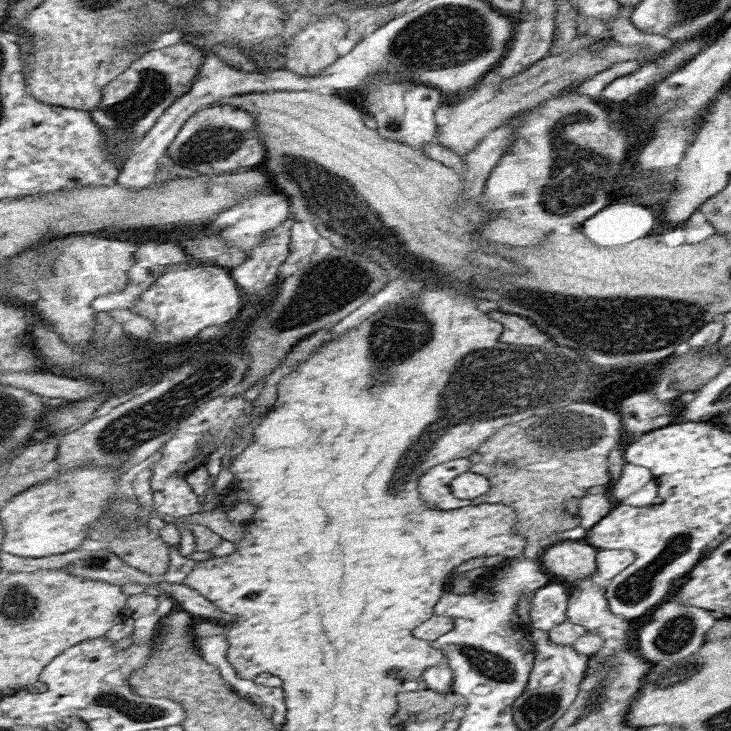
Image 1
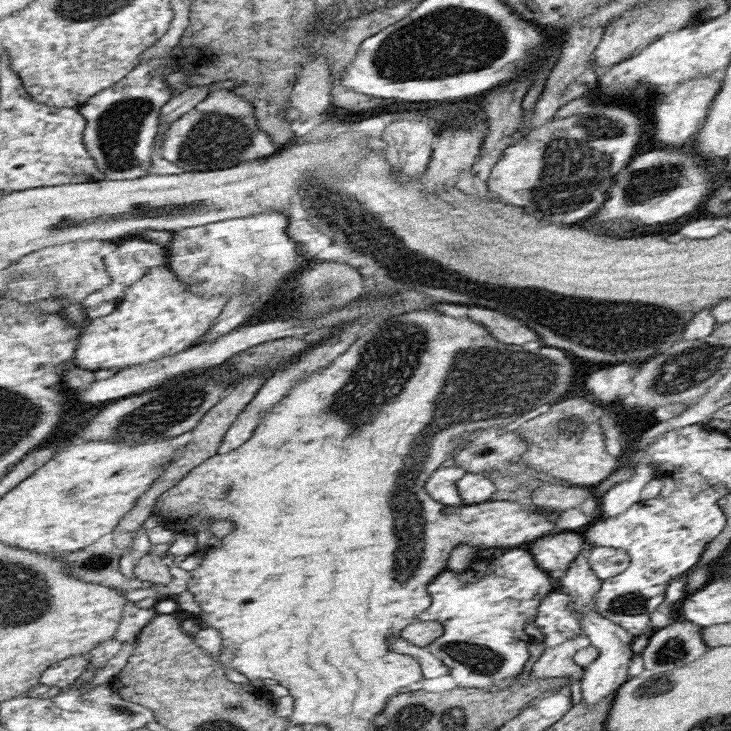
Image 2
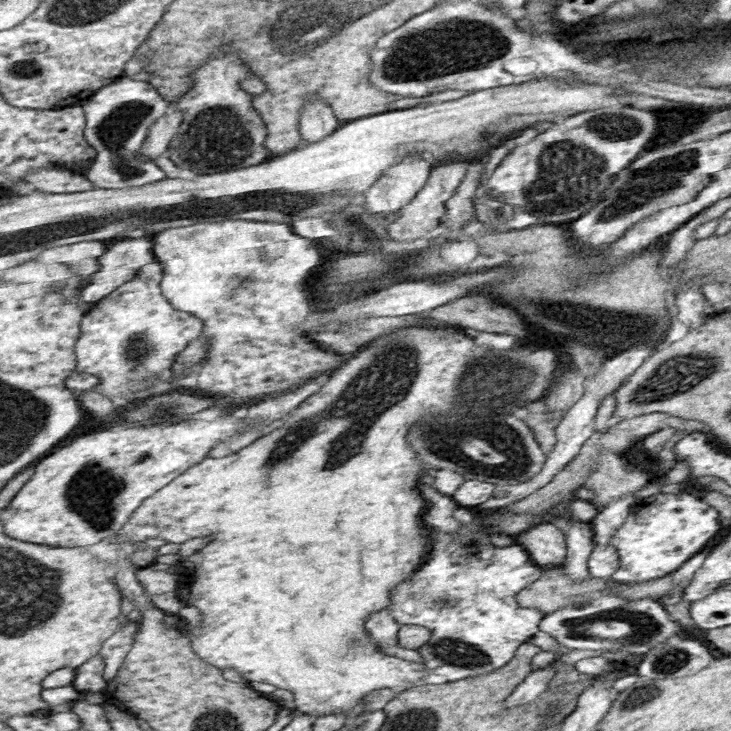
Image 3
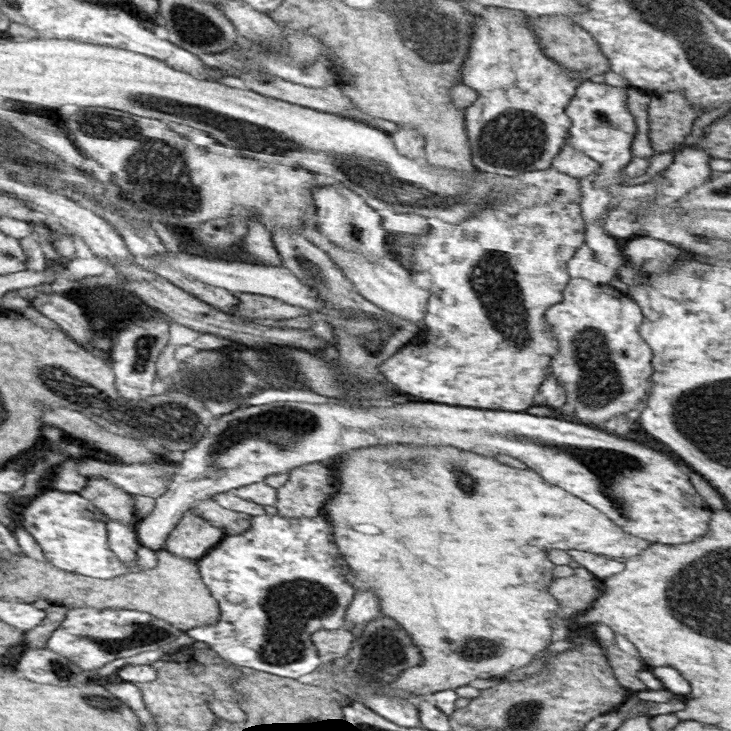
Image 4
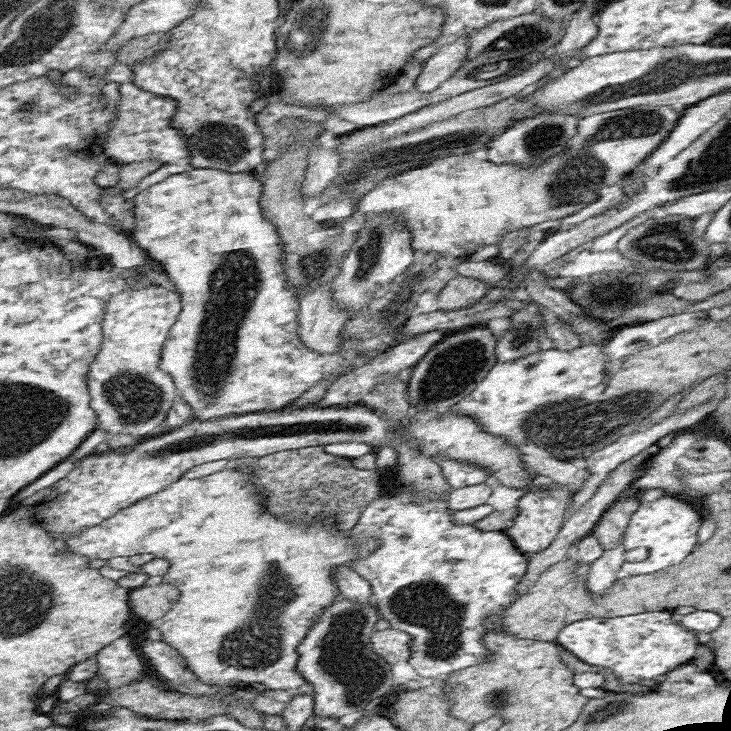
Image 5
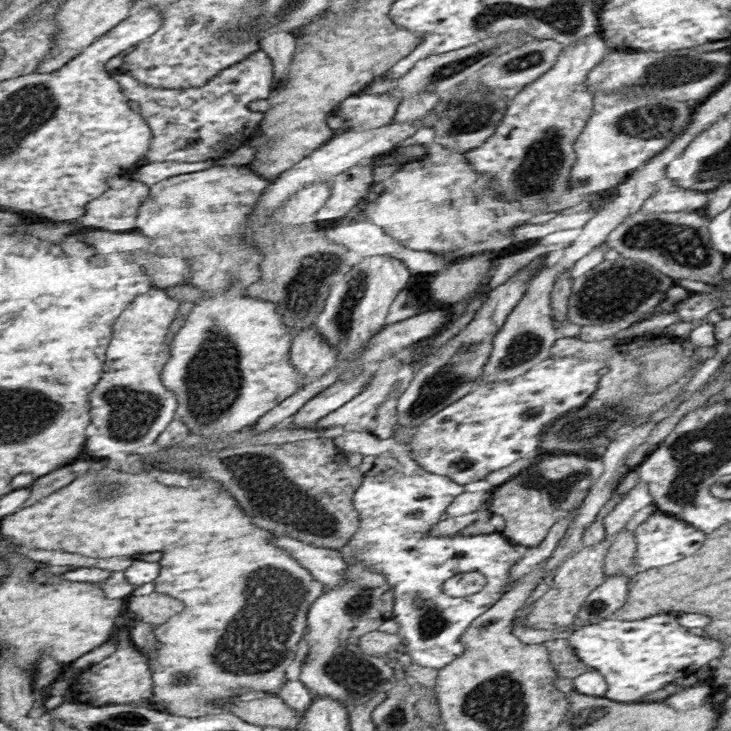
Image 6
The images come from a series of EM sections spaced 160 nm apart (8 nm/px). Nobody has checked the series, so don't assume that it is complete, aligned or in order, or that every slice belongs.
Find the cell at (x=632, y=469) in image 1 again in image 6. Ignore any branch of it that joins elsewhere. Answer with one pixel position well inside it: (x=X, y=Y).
(x=609, y=597)

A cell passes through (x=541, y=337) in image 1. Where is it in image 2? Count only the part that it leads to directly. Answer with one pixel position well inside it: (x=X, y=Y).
(x=510, y=332)

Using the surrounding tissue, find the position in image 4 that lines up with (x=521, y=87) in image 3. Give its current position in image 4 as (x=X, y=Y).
(x=209, y=87)

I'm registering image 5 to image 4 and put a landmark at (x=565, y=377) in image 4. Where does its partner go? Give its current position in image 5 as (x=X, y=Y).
(x=165, y=377)

